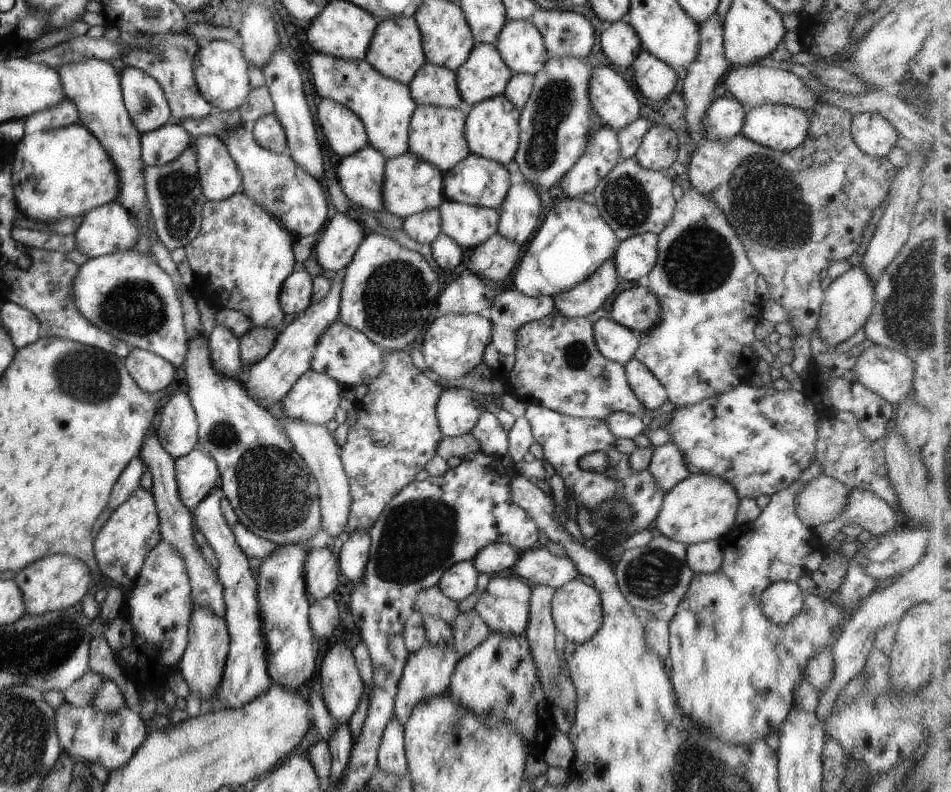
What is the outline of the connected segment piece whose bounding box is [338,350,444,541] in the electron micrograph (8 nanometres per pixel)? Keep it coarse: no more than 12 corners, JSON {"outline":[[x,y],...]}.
{"outline":[[388,351],[339,458],[344,541],[435,455],[440,387]]}

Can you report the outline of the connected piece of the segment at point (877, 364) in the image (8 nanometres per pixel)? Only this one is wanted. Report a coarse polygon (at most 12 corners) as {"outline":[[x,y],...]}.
{"outline":[[873,344],[857,357],[857,382],[895,406],[914,366]]}

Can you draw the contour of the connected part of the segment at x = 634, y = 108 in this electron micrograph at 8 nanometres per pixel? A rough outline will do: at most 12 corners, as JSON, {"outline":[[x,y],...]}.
{"outline":[[595,63],[590,106],[614,131],[638,117],[633,88]]}

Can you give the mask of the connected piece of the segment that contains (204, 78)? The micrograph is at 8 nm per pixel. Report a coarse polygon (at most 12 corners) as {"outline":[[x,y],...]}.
{"outline":[[234,44],[198,48],[192,71],[214,110],[232,111],[250,91]]}

